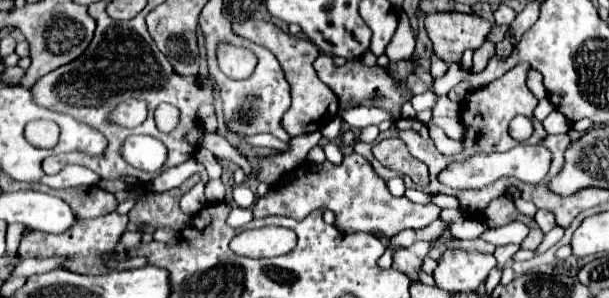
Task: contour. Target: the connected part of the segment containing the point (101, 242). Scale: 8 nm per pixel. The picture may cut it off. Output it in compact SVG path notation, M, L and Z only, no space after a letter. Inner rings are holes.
M117 211L97 217L97 219L85 219L85 227L75 223L69 231L61 233L61 235L51 235L51 233L39 233L39 231L31 231L27 235L23 235L21 239L21 249L17 251L17 257L51 257L51 255L71 255L75 257L73 263L69 263L71 271L77 273L89 273L89 275L99 275L103 271L107 271L103 265L101 257L107 257L109 253L113 253L121 233L127 229L127 215L117 215ZM97 265L97 267L93 267Z

